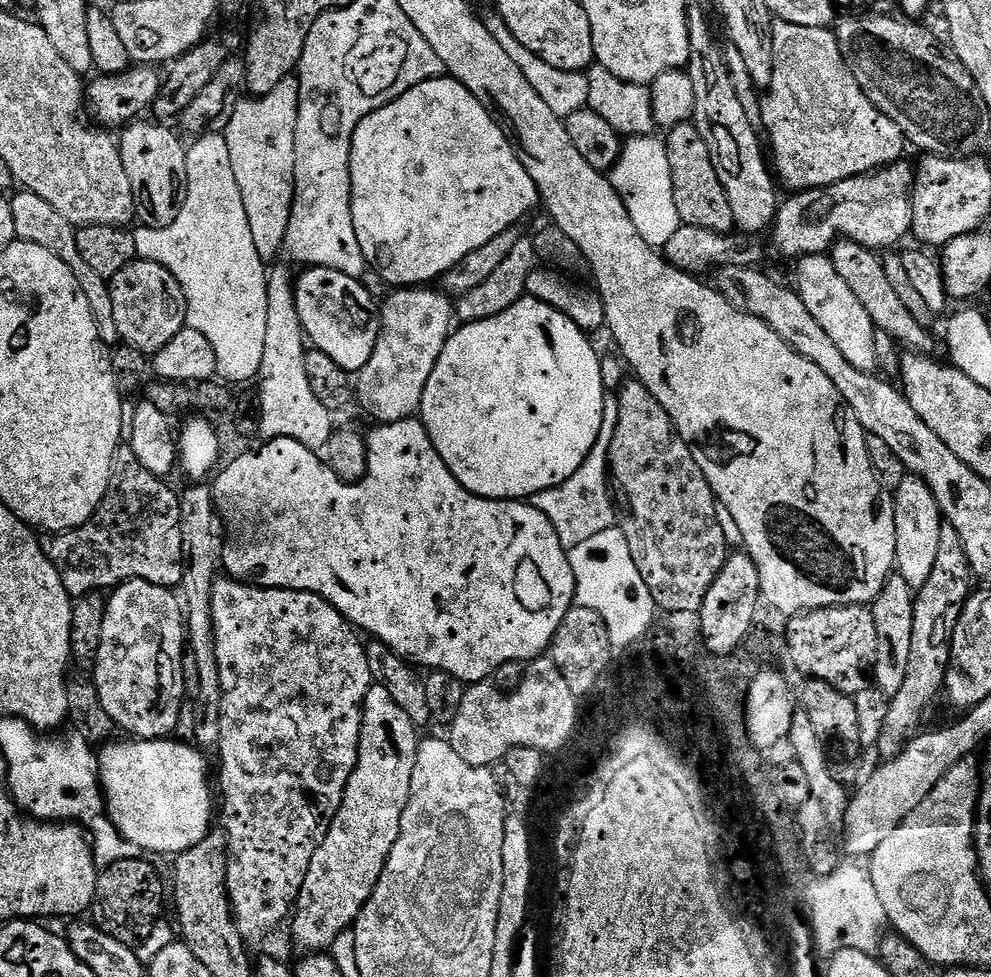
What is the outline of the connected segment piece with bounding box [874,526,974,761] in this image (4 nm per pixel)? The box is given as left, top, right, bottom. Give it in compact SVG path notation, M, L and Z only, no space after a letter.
M950 526L941 527L938 538L938 555L934 557L934 568L926 586L915 593L914 631L910 634L910 662L906 666L906 682L898 689L898 694L888 703L886 722L882 722L882 734L874 746L880 751L881 761L892 760L921 731L924 711L932 699L941 693L944 676L952 662L952 631L964 609L964 603L974 591L973 574L962 538Z

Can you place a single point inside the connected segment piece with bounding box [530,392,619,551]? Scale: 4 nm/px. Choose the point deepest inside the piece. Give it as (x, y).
(580, 508)

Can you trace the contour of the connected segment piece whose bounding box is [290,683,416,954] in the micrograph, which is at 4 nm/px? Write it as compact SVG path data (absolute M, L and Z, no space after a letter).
M373 683L364 699L364 709L360 712L360 745L358 746L358 762L346 782L344 796L340 799L340 809L328 827L323 842L314 850L314 858L310 858L310 870L306 870L306 878L302 882L302 890L296 898L294 911L290 916L292 924L292 940L304 954L320 954L331 949L332 944L343 932L355 925L360 911L374 894L374 886L378 886L378 878L382 878L382 870L390 858L390 850L394 850L394 842L400 837L402 814L406 810L406 802L410 798L410 778L414 774L415 755L399 756L396 744L413 743L414 725L410 718L386 694L382 685Z

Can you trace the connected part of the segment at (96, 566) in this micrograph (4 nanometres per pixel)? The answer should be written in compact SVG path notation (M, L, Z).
M129 462L124 469L117 471L112 478L112 485L108 488L108 493L104 495L104 500L96 507L96 513L80 528L75 528L72 532L62 532L52 534L43 541L44 553L46 558L58 570L58 574L62 578L62 586L66 586L66 590L73 596L79 598L88 596L92 592L103 593L105 590L119 588L120 585L126 583L127 580L145 580L154 586L162 586L173 590L179 589L180 580L184 577L184 551L182 550L182 538L180 537L180 497L174 491L171 492L167 488L165 481L159 476L150 474L150 470L146 470L142 465L135 462Z

